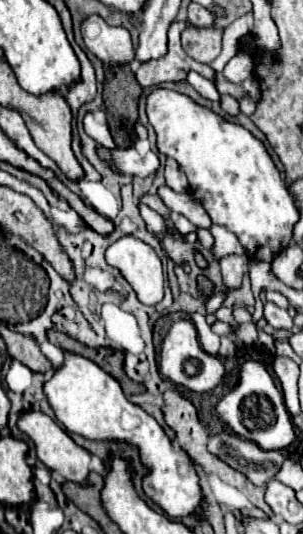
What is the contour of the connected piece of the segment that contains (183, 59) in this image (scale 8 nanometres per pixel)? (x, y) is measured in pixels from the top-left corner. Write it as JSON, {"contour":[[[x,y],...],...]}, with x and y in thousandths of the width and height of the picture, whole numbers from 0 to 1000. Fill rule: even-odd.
{"contour":[[[571,43],[558,51],[551,103],[538,103],[531,110],[512,110],[512,114],[465,118],[452,125],[446,140],[452,140],[452,152],[465,163],[518,163],[551,152],[597,152],[597,148],[611,148],[611,137],[624,129],[663,137],[683,148],[703,148],[703,129],[690,122],[650,118],[604,96],[597,77],[591,77],[591,66],[604,54],[611,54],[611,43]]]}

